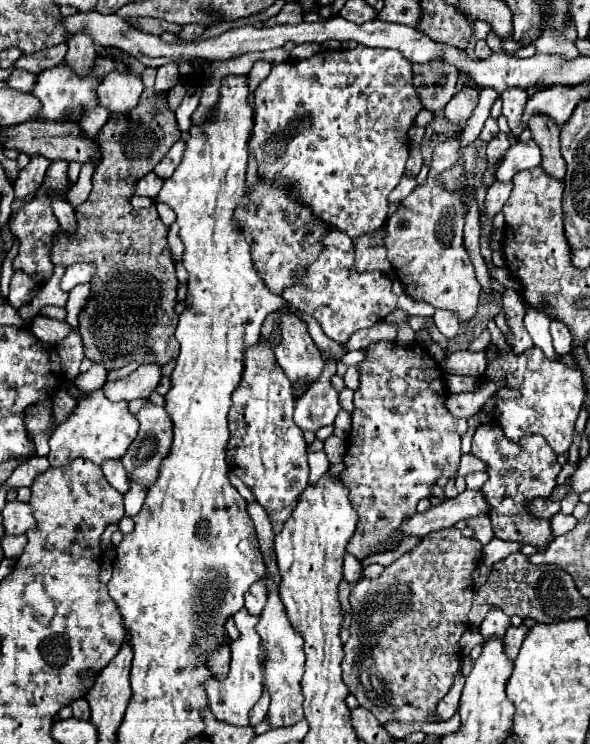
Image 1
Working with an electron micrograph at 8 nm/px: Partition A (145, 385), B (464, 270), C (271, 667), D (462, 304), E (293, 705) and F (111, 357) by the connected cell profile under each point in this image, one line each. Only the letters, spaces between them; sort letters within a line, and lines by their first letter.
A
B D
C E
F

